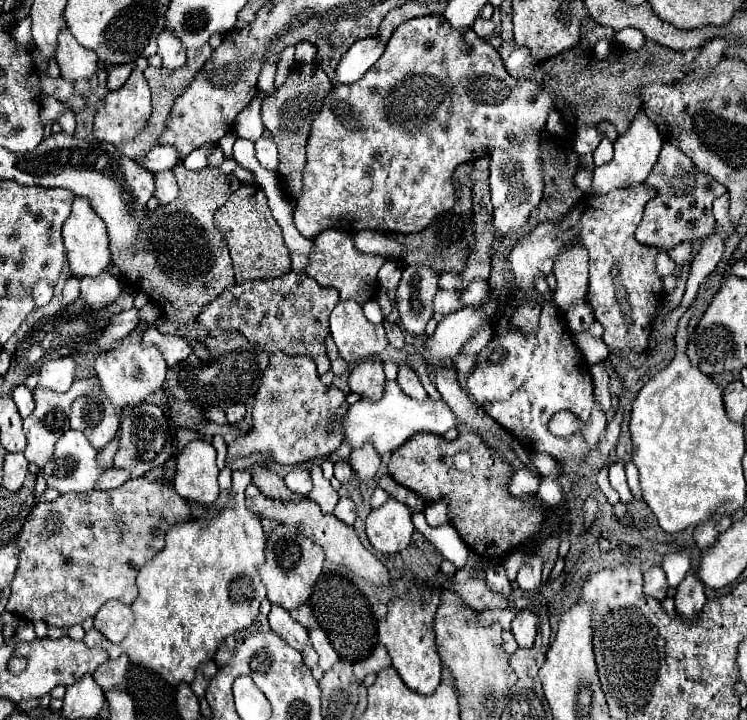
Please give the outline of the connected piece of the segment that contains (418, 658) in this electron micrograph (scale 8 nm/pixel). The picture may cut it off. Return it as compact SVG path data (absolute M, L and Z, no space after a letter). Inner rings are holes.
M433 593L433 597L425 603L411 603L403 599L393 599L389 603L389 611L385 619L377 623L377 635L379 643L385 645L387 653L393 659L393 667L397 669L399 677L403 683L423 695L429 695L435 691L439 685L441 677L441 659L437 655L437 645L435 645L435 629L433 629L433 619L439 607L439 595Z

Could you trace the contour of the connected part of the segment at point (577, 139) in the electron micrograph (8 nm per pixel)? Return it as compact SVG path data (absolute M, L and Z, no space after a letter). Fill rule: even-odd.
M579 127L573 135L573 149L579 155L593 153L599 143L601 143L601 133L595 127Z

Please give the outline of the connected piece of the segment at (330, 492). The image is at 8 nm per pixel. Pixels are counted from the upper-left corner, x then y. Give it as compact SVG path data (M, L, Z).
M315 465L315 467L311 469L311 479L313 479L313 491L311 491L309 499L317 501L317 503L321 505L321 511L323 511L323 513L331 513L331 511L335 509L337 501L339 501L337 491L335 491L335 489L331 487L331 483L323 477L319 465Z

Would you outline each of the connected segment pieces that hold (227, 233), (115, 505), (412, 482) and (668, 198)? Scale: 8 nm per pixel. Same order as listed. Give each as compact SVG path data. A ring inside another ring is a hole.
M241 185L239 191L229 197L229 203L217 209L215 223L229 247L237 283L245 283L251 279L273 279L291 271L289 251L283 243L281 227L273 219L267 197L259 185Z
M145 477L131 479L111 491L69 493L53 503L41 501L25 519L21 531L21 563L11 585L7 611L29 621L45 621L55 627L81 625L107 601L117 599L131 605L137 599L137 571L165 547L169 527L189 519L189 505L173 487L151 483Z
M473 431L461 433L455 441L445 441L443 437L429 433L415 435L409 443L393 451L389 475L403 487L417 493L425 503L435 503L437 499L445 501L451 525L457 529L467 547L479 557L505 557L513 547L539 539L545 521L543 501L535 495L513 497L509 493L513 467L503 461L497 451L487 447L481 435ZM459 451L467 451L471 455L473 465L469 471L455 469L453 455Z
M663 143L659 159L649 177L645 179L645 187L655 191L655 197L645 203L643 219L635 231L639 243L657 249L673 249L685 241L705 239L715 231L711 203L727 189L713 177L697 171L693 161L675 143Z

